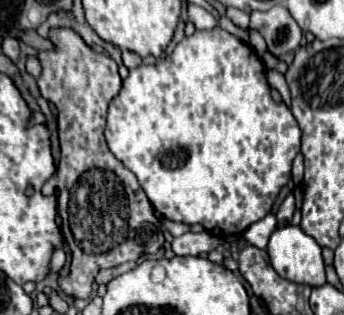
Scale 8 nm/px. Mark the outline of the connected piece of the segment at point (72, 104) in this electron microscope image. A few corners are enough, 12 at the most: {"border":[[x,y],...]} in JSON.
{"border":[[51,28],[37,86],[59,110],[59,286],[155,254],[163,232],[103,138],[115,60]]}

